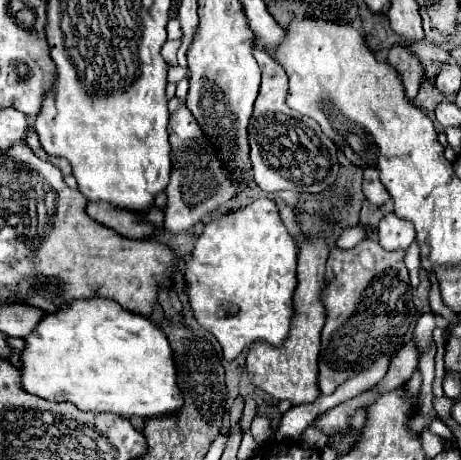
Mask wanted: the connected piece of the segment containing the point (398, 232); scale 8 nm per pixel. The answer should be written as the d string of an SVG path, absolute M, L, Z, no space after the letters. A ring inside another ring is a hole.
M386 214L378 224L378 242L384 250L406 250L414 238L414 226L396 214Z

